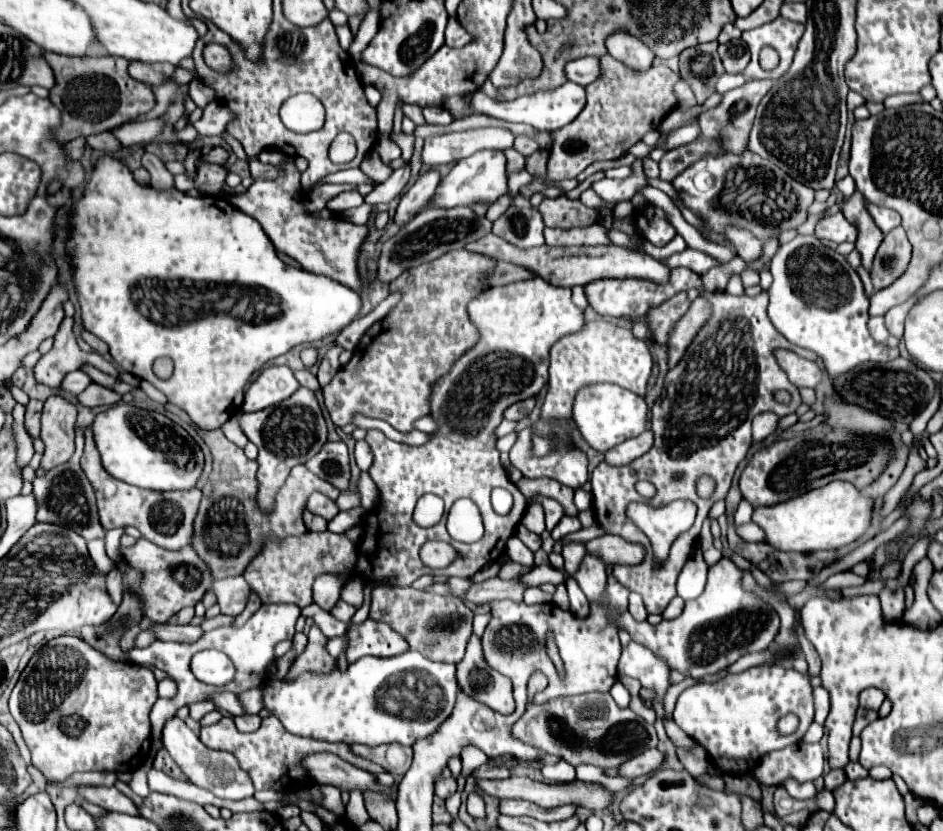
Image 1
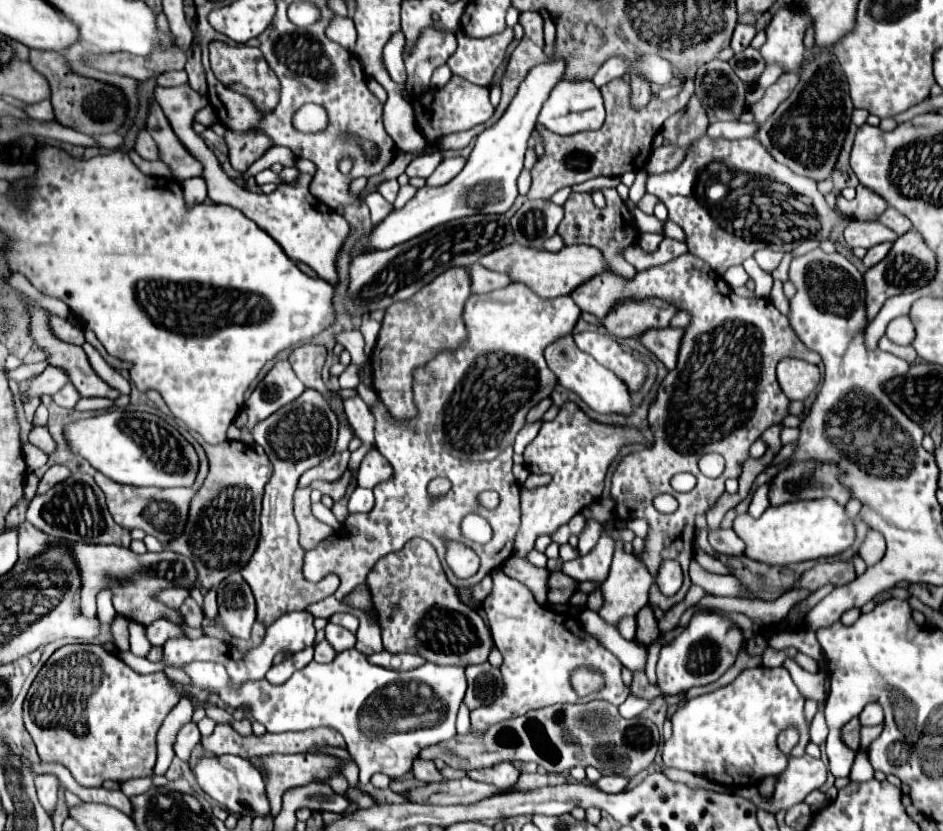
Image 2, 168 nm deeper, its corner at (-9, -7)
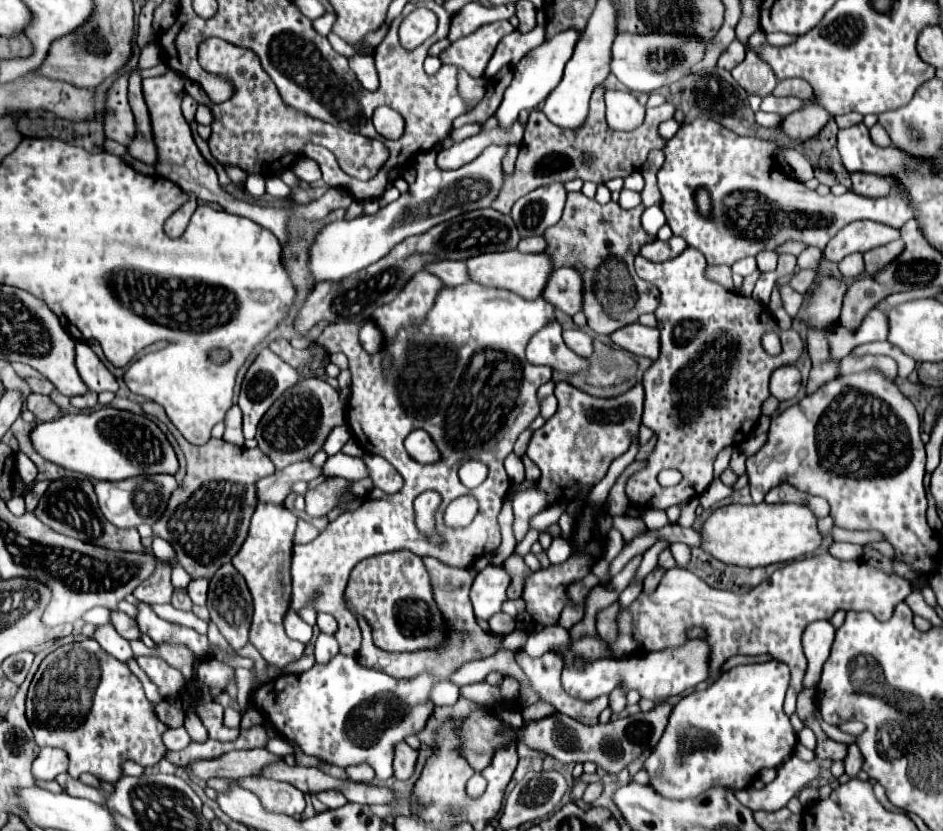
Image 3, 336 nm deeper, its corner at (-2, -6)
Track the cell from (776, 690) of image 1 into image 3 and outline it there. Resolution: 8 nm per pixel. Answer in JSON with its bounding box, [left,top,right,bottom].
[644,660,796,798]

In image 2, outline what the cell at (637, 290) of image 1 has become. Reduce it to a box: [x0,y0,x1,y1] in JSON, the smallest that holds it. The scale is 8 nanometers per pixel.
[571,253,821,611]

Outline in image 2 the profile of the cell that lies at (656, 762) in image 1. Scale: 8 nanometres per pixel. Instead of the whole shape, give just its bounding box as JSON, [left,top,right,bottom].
[593,775,629,793]

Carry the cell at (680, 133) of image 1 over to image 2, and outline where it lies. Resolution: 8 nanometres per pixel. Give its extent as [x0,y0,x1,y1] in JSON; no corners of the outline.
[709,121,759,139]

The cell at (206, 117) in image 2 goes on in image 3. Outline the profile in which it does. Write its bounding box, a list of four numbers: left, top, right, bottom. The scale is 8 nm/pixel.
[182,94,198,122]

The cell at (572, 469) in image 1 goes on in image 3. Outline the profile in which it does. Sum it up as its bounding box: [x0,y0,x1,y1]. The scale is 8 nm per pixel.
[512,382,644,542]

